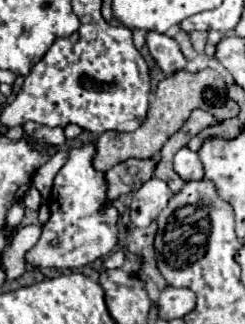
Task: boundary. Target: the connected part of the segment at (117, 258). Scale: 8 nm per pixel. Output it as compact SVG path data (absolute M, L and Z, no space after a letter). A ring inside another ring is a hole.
M119 248L117 252L113 252L105 262L103 262L103 268L101 270L109 270L109 268L123 268L125 262L127 262L127 250L125 248Z

